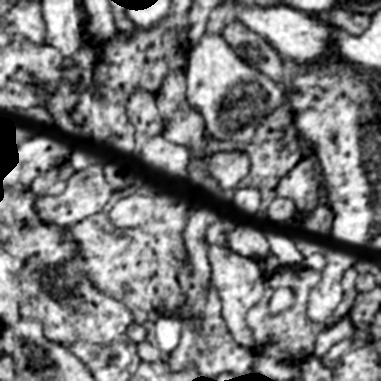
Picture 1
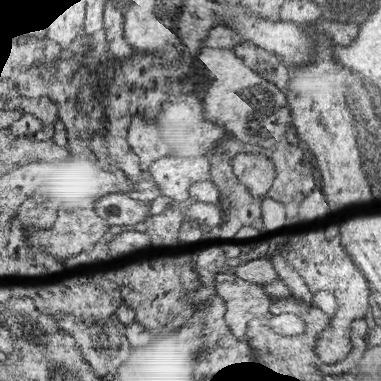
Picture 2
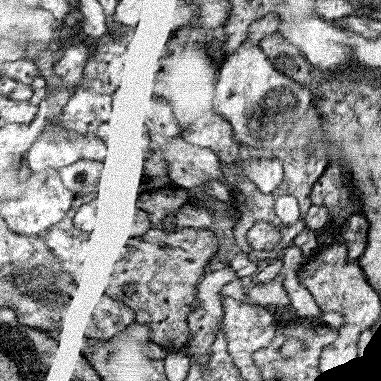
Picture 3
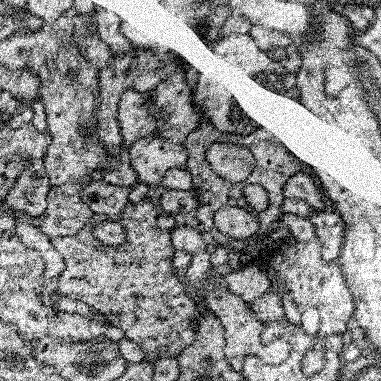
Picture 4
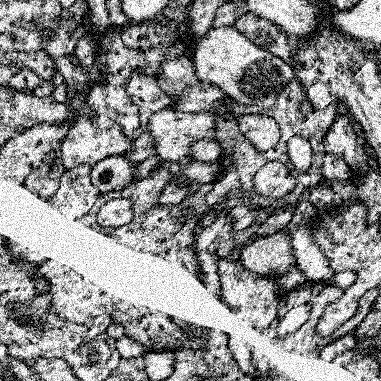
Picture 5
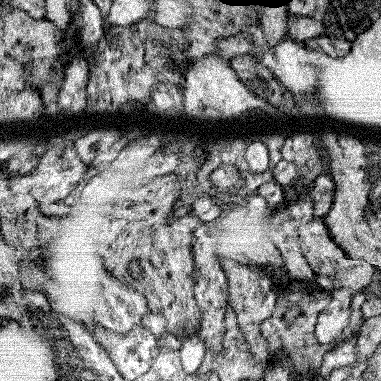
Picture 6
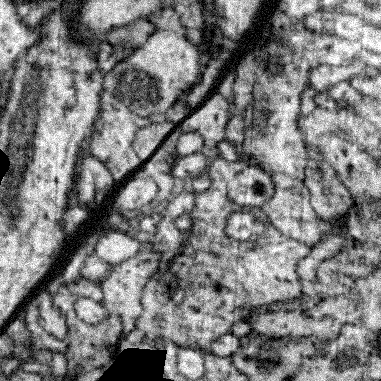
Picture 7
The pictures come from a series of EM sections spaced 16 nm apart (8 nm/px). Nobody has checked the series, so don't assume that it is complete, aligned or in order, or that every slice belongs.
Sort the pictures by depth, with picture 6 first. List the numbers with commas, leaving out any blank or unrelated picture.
6, 3, 1, 5, 2, 7, 4

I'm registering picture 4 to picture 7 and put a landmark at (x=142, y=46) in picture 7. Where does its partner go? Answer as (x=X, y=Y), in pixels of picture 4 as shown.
(x=259, y=49)

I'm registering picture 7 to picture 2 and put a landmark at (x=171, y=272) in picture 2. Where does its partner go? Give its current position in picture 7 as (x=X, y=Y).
(x=194, y=291)

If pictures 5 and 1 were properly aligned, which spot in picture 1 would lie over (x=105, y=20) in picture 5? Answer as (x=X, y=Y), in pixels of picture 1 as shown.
(x=109, y=28)

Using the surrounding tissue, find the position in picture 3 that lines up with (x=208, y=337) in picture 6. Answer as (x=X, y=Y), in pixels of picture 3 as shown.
(x=194, y=355)

